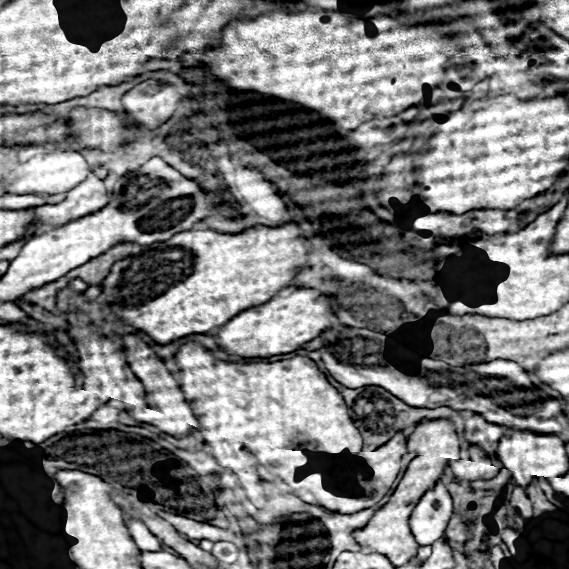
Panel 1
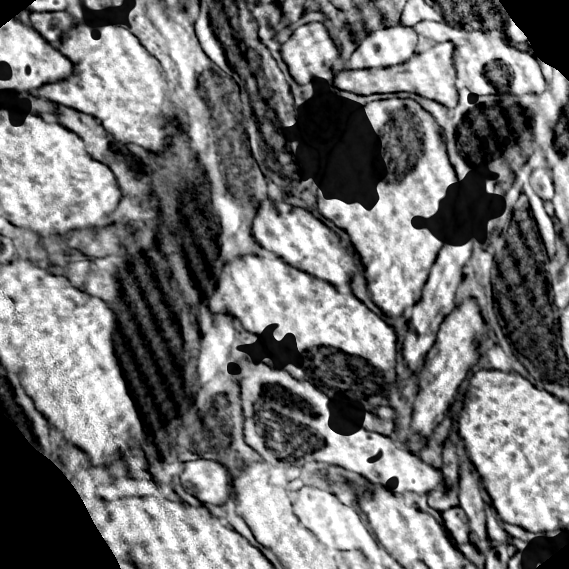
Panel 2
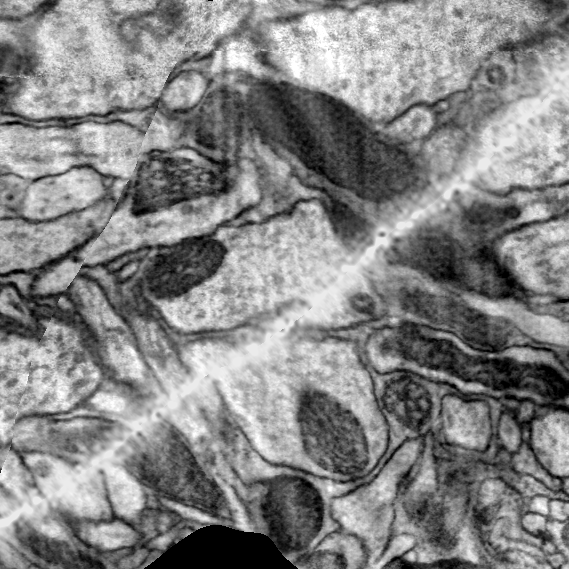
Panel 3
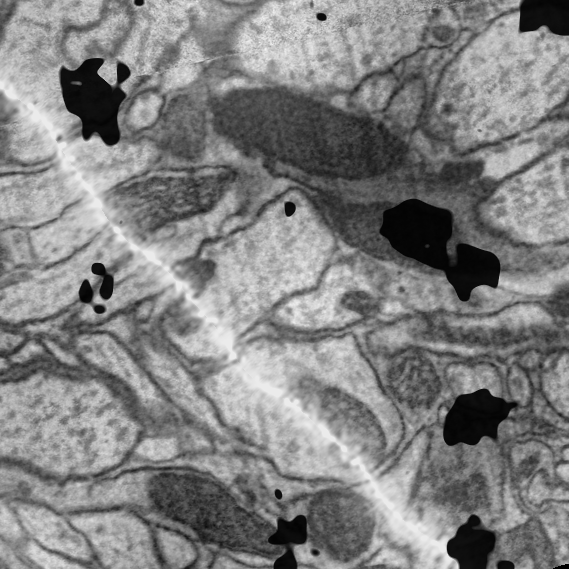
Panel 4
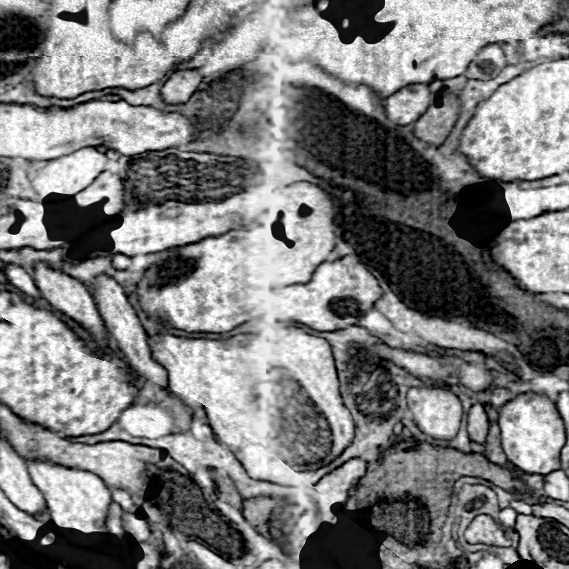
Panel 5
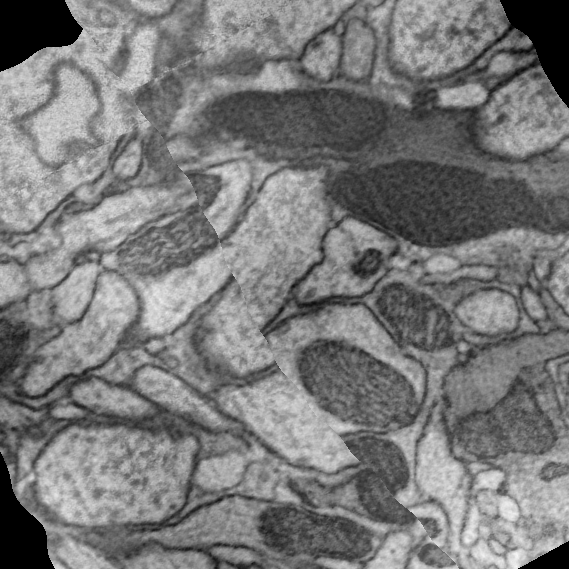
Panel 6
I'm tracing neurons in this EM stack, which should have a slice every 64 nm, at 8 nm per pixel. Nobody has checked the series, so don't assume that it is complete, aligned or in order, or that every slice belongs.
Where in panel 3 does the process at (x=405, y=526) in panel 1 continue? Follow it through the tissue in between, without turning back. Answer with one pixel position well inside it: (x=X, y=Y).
(x=368, y=512)

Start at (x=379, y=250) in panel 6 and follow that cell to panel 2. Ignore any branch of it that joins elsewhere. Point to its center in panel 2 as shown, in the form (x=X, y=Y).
(x=294, y=234)

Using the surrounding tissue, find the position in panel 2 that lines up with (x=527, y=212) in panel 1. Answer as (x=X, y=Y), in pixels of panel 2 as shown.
(x=70, y=118)

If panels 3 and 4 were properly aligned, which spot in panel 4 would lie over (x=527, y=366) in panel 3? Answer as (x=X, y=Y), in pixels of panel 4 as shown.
(x=524, y=322)

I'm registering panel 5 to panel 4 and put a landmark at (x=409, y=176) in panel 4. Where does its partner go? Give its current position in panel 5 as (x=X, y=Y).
(x=418, y=197)

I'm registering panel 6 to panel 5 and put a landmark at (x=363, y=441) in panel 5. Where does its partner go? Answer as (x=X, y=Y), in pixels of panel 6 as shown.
(x=444, y=378)

